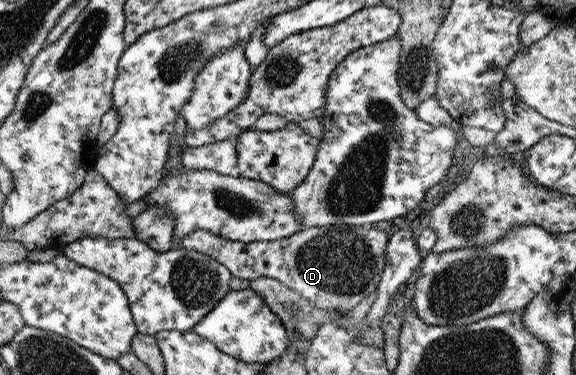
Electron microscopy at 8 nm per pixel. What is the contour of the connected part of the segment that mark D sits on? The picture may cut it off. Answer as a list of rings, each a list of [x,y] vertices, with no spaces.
[[[335,224],[299,231],[292,236],[273,242],[229,241],[226,238],[215,237],[205,230],[197,230],[183,238],[181,243],[172,240],[172,247],[178,244],[178,247],[212,256],[219,264],[226,266],[234,278],[251,281],[267,276],[287,286],[295,293],[299,293],[319,310],[339,310],[339,312],[347,313],[364,298],[376,292],[386,264],[386,249],[389,240],[389,236],[374,225],[361,227]]]

